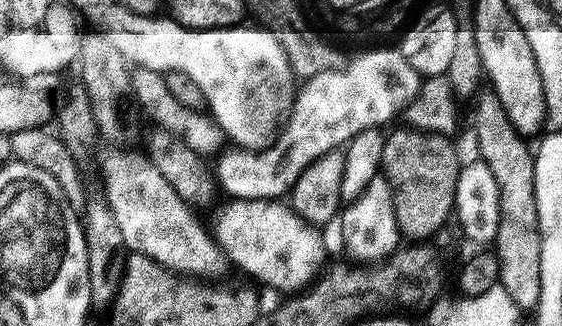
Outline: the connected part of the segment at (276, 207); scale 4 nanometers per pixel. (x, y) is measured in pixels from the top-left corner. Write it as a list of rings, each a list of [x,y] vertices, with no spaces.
[[[234,200],[218,218],[216,241],[225,257],[274,290],[302,292],[319,277],[326,246],[317,229],[278,200]]]

